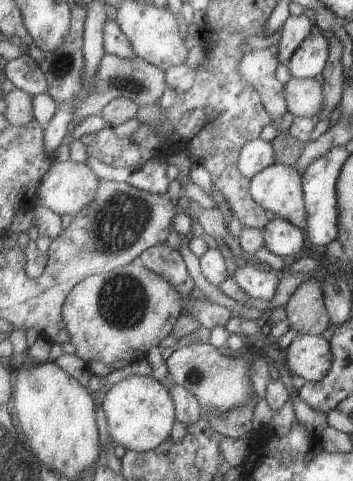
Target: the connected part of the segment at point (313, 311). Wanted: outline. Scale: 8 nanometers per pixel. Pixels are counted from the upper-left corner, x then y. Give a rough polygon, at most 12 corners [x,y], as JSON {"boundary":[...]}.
{"boundary":[[318,275],[300,283],[285,306],[295,334],[331,325]]}

